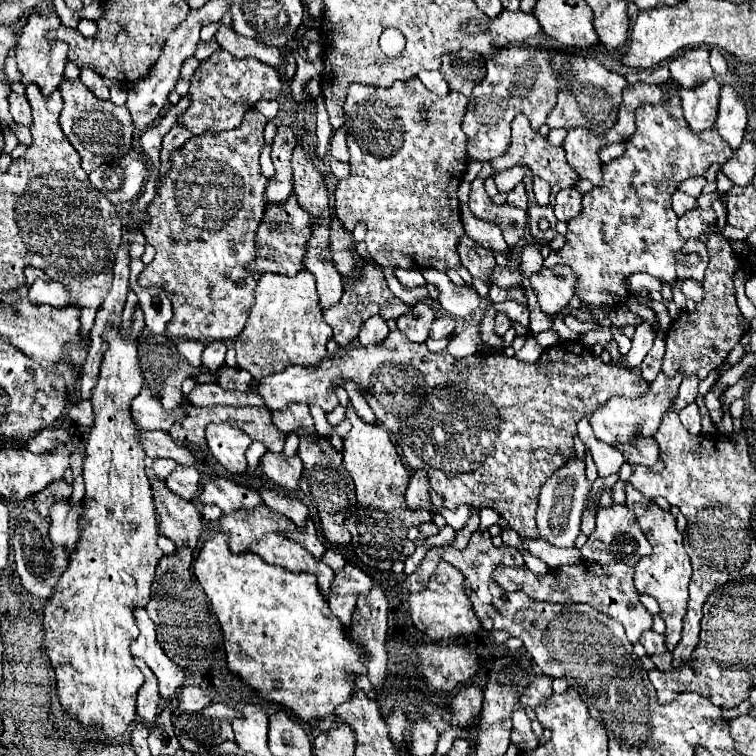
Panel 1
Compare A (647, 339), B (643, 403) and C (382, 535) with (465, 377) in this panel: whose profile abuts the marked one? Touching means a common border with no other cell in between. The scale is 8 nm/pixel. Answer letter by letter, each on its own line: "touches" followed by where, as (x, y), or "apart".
A: touches (630, 366)
B: touches (619, 395)
C: touches (394, 444)

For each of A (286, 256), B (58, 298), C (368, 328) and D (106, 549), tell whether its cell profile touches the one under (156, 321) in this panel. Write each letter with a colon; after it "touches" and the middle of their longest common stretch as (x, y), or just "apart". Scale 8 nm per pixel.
A: apart
B: apart
C: apart
D: touches (143, 313)

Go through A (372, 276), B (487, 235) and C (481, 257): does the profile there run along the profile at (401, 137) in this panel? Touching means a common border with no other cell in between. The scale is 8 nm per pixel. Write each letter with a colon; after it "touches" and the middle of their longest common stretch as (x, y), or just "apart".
A: touches (389, 287)
B: touches (461, 220)
C: touches (458, 247)

